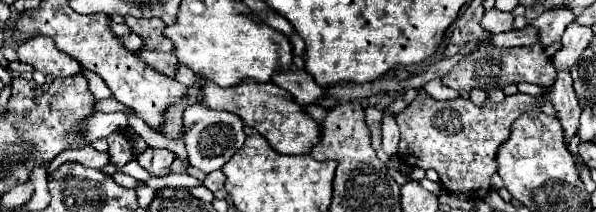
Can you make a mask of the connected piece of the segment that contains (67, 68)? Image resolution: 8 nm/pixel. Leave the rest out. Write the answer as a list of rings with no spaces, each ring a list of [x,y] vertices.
[[[35,36],[17,48],[19,62],[33,66],[45,76],[75,76],[81,72],[81,64],[71,56],[57,50],[55,42],[47,36]]]

